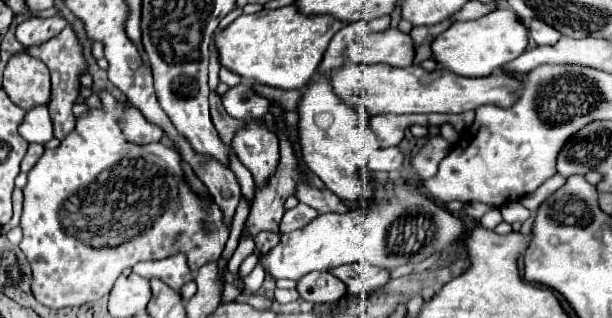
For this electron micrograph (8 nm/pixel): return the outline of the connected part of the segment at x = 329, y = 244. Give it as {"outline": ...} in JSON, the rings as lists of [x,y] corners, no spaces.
{"outline":[[[380,185],[368,207],[344,215],[318,215],[304,229],[282,235],[280,243],[260,257],[260,265],[274,279],[294,281],[312,271],[328,271],[356,261],[392,271],[406,263],[416,265],[442,251],[464,231],[464,223],[452,217],[444,205],[432,203],[432,199],[412,191],[408,185]]]}

